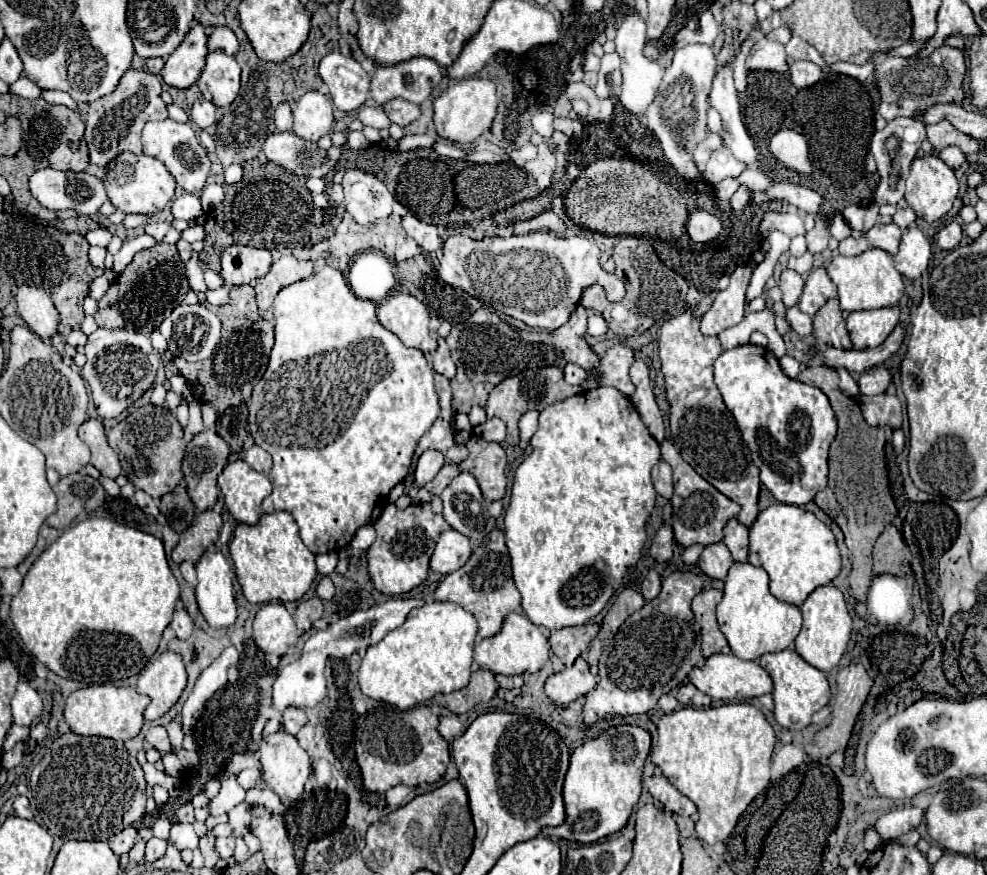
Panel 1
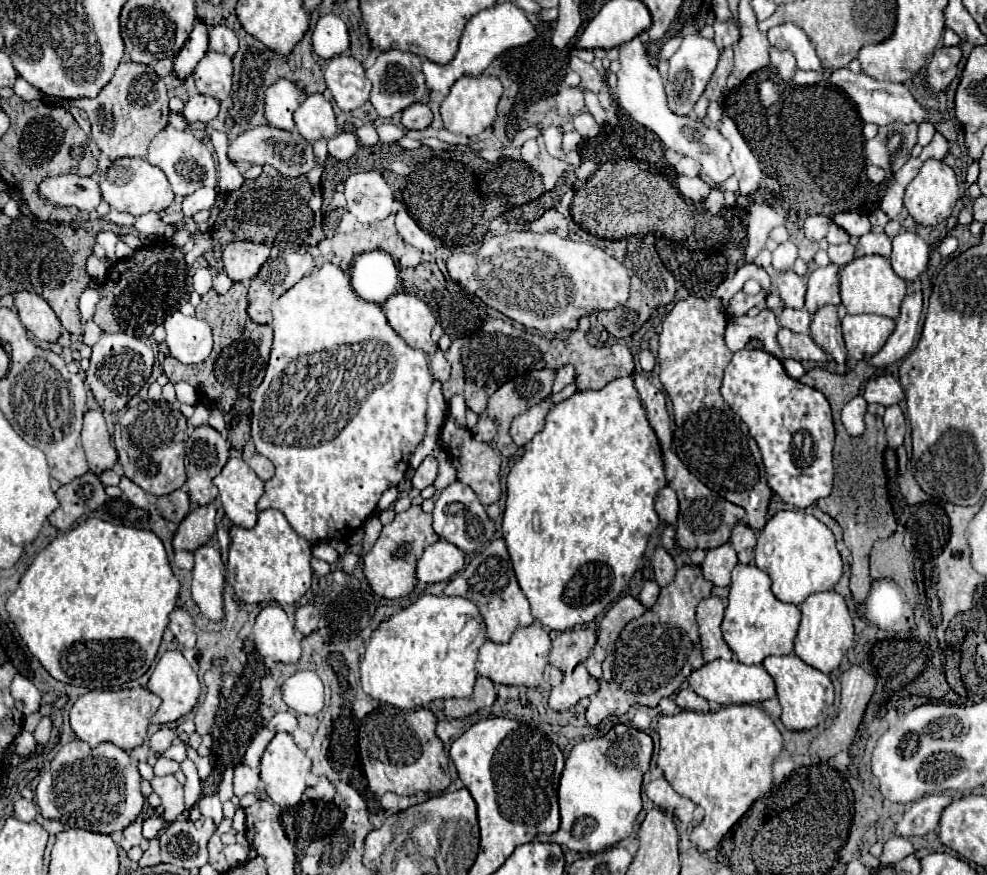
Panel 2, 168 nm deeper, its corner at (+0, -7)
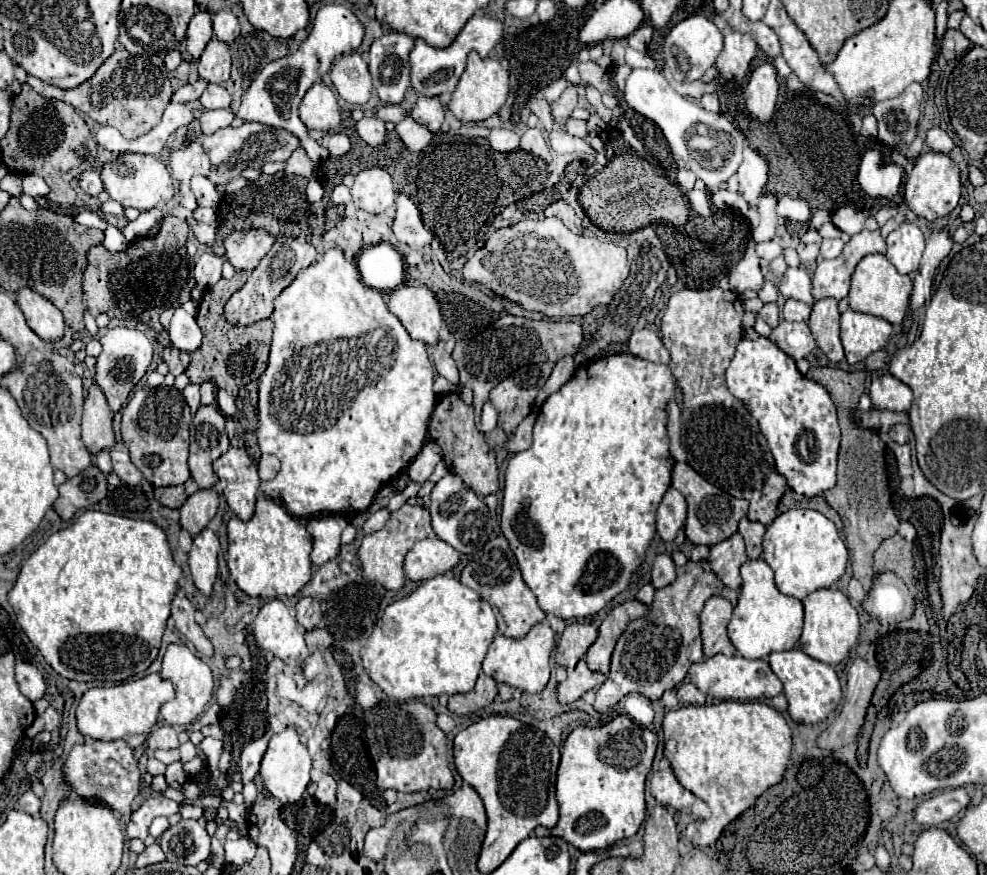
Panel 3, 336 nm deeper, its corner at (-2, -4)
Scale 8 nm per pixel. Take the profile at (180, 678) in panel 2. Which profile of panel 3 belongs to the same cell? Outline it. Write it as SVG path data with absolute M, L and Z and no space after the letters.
M171 644L165 652L165 658L163 658L163 670L161 670L161 676L171 680L175 684L175 698L171 702L167 702L163 708L161 708L161 718L175 726L175 724L191 724L209 704L211 696L213 696L213 690L215 690L215 682L213 682L213 672L211 668L199 658L195 656L185 644Z

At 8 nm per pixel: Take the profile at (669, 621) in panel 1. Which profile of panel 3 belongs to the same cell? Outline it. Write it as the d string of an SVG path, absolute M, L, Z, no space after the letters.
M689 560L685 566L677 568L677 580L655 592L649 614L633 620L621 634L611 658L609 678L597 690L595 710L605 712L629 692L639 692L649 700L659 700L665 690L679 686L689 666L693 662L703 662L699 614L705 600L719 596L723 588L723 582L713 574L707 560Z

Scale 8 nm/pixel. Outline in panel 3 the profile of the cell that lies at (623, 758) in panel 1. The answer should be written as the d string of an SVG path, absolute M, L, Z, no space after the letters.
M619 714L611 722L591 728L591 726L577 726L565 738L561 750L561 762L557 770L557 802L559 802L559 822L553 828L539 826L535 836L557 836L565 842L573 844L581 852L591 850L605 850L615 842L635 836L641 822L645 820L645 778L651 772L655 748L657 748L657 734L643 728L641 724L633 722L625 714Z

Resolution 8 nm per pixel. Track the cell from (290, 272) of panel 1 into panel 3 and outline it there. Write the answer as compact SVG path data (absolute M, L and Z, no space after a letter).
M293 238L277 240L273 244L273 248L263 256L259 266L251 272L245 286L241 290L237 290L225 302L225 312L223 312L225 320L233 326L249 326L249 324L255 324L263 318L269 318L271 312L273 312L273 300L281 294L283 288L287 288L295 280L295 276L303 268L307 268L315 260L317 260L317 252L309 242L299 242L299 240L293 240Z

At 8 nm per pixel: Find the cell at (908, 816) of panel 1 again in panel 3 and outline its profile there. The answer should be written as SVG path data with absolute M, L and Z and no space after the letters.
M949 788L941 794L925 800L915 810L915 822L923 826L939 826L945 820L951 820L969 804L969 794L965 788Z

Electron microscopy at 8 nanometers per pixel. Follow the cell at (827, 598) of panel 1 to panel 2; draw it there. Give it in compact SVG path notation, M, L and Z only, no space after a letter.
M823 591L809 595L799 605L799 609L803 613L803 619L795 637L795 655L799 655L799 659L803 659L807 665L823 673L831 673L839 667L843 655L853 643L853 621L847 611L847 605L839 593Z

